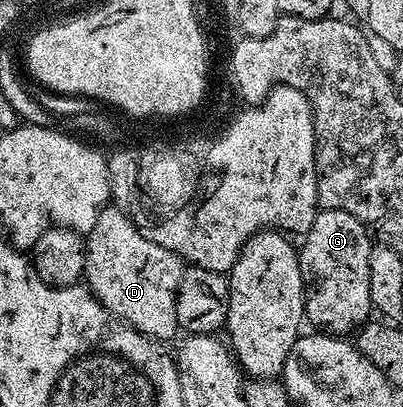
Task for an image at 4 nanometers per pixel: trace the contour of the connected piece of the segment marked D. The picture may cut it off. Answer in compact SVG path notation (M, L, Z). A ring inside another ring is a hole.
M104 207L101 215L97 215L97 223L93 223L93 231L86 234L85 267L83 277L91 294L102 303L114 317L132 325L138 333L144 333L160 343L167 343L174 333L180 332L177 323L177 287L181 283L181 275L185 268L182 257L173 251L145 239L137 226L129 220L120 209Z

